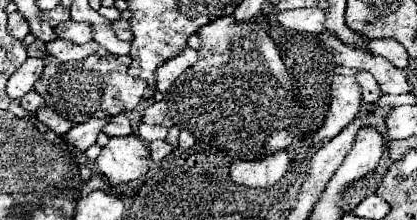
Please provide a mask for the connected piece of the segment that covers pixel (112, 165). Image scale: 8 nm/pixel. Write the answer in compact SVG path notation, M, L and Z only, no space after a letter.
M137 135L111 137L109 143L101 149L95 163L99 171L109 179L109 183L129 183L147 173L149 149L147 143Z

